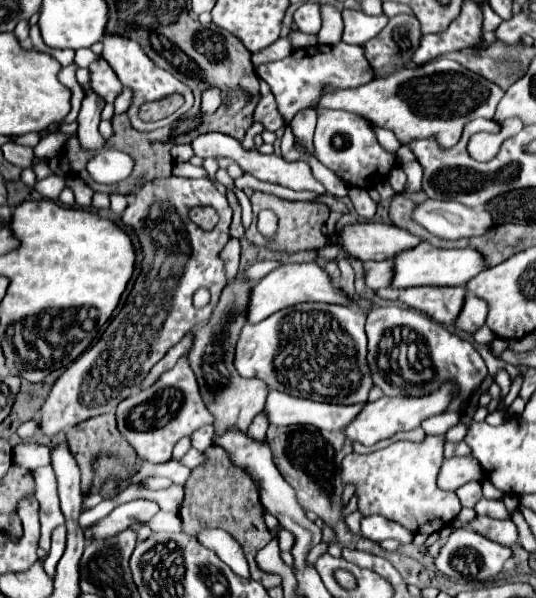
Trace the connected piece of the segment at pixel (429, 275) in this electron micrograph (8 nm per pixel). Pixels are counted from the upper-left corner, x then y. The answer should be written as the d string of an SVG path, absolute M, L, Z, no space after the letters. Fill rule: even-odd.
M419 242L415 248L403 250L393 258L393 288L409 288L409 286L463 286L469 278L477 276L485 270L485 260L473 248L435 248L427 242ZM445 282L445 284L431 284Z

